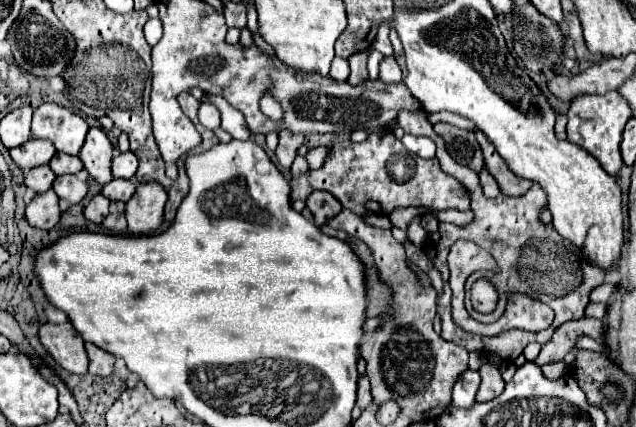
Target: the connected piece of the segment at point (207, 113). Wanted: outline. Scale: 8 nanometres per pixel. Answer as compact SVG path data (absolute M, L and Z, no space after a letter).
M203 102L198 110L200 123L209 130L214 130L220 126L221 115L219 110L209 102Z

